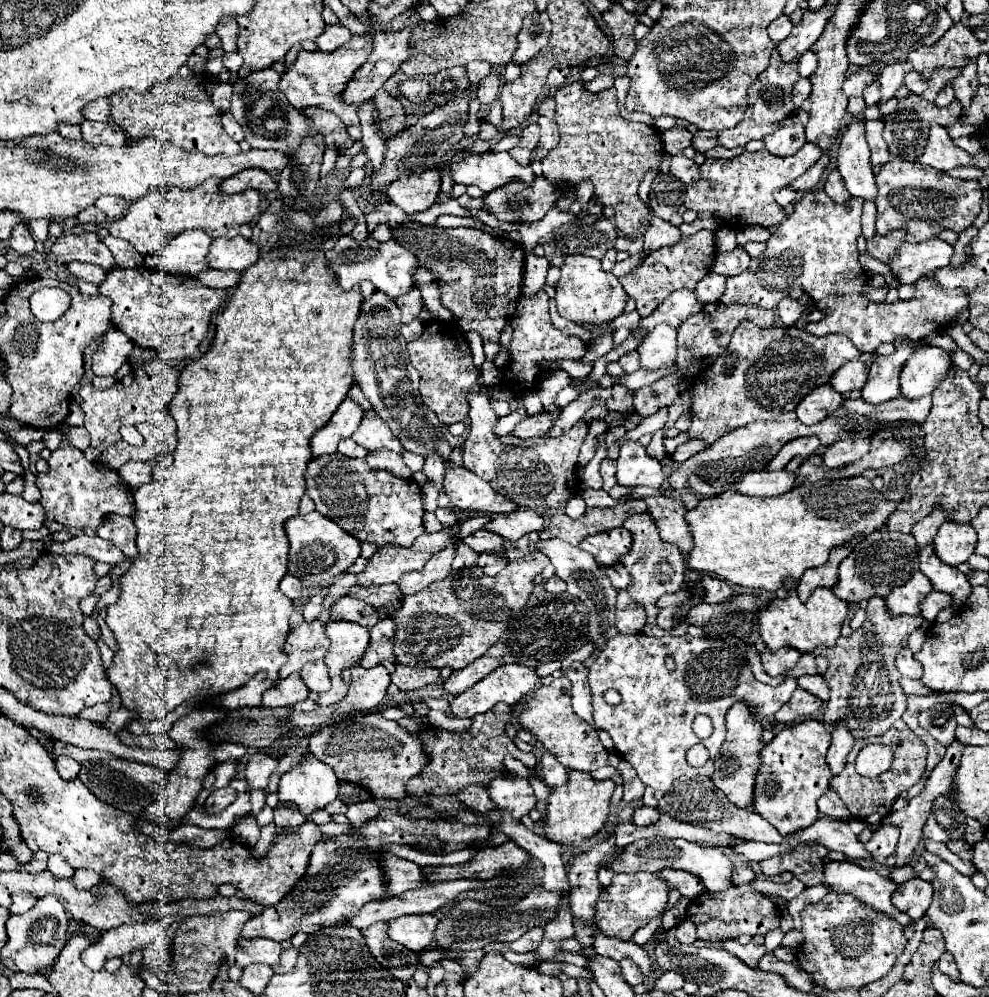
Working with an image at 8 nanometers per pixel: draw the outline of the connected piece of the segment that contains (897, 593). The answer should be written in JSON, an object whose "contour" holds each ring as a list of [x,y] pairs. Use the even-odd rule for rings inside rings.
{"contour":[[[916,573],[906,585],[896,587],[888,597],[886,605],[894,615],[918,615],[920,601],[932,591],[932,583],[924,573]]]}

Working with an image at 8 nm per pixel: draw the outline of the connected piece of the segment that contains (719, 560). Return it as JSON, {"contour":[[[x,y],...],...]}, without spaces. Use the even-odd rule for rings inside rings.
{"contour":[[[864,477],[802,483],[794,491],[778,497],[750,497],[742,495],[740,491],[726,489],[720,495],[700,499],[698,507],[686,513],[686,523],[694,541],[686,567],[696,573],[726,579],[740,587],[776,591],[782,587],[784,577],[800,579],[806,569],[824,565],[832,547],[844,545],[858,535],[870,535],[880,529],[888,515],[896,511],[894,507],[896,505],[888,503],[880,491],[868,485],[868,479]]]}

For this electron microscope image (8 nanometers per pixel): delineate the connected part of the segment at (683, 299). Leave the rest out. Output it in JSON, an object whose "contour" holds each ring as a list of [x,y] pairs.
{"contour":[[[674,291],[674,295],[670,295],[662,303],[662,307],[658,307],[650,317],[642,319],[636,329],[632,329],[632,335],[638,333],[640,327],[644,327],[646,331],[652,331],[658,323],[670,323],[672,327],[680,327],[690,315],[702,311],[704,305],[706,303],[698,303],[698,297],[694,295],[694,291]]]}

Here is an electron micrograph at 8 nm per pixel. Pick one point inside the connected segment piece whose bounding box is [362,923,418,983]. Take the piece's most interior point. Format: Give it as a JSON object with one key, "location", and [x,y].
{"location":[401,963]}

